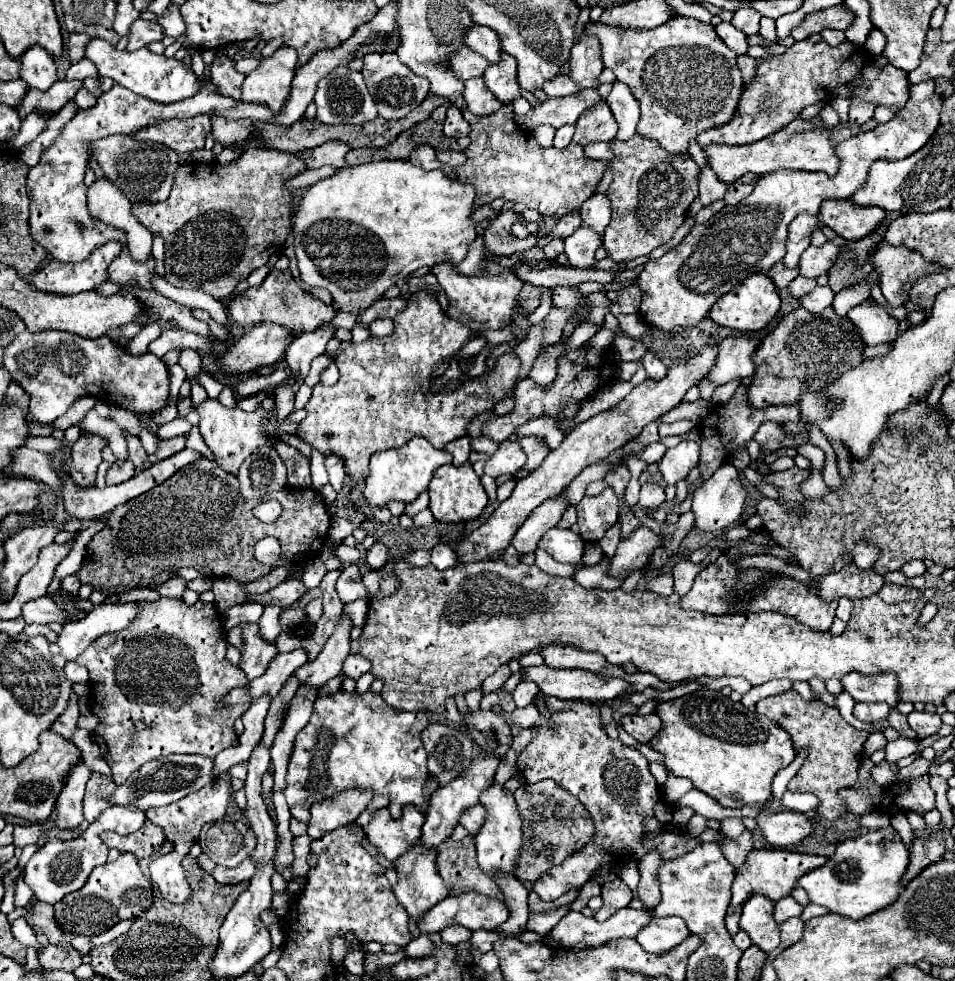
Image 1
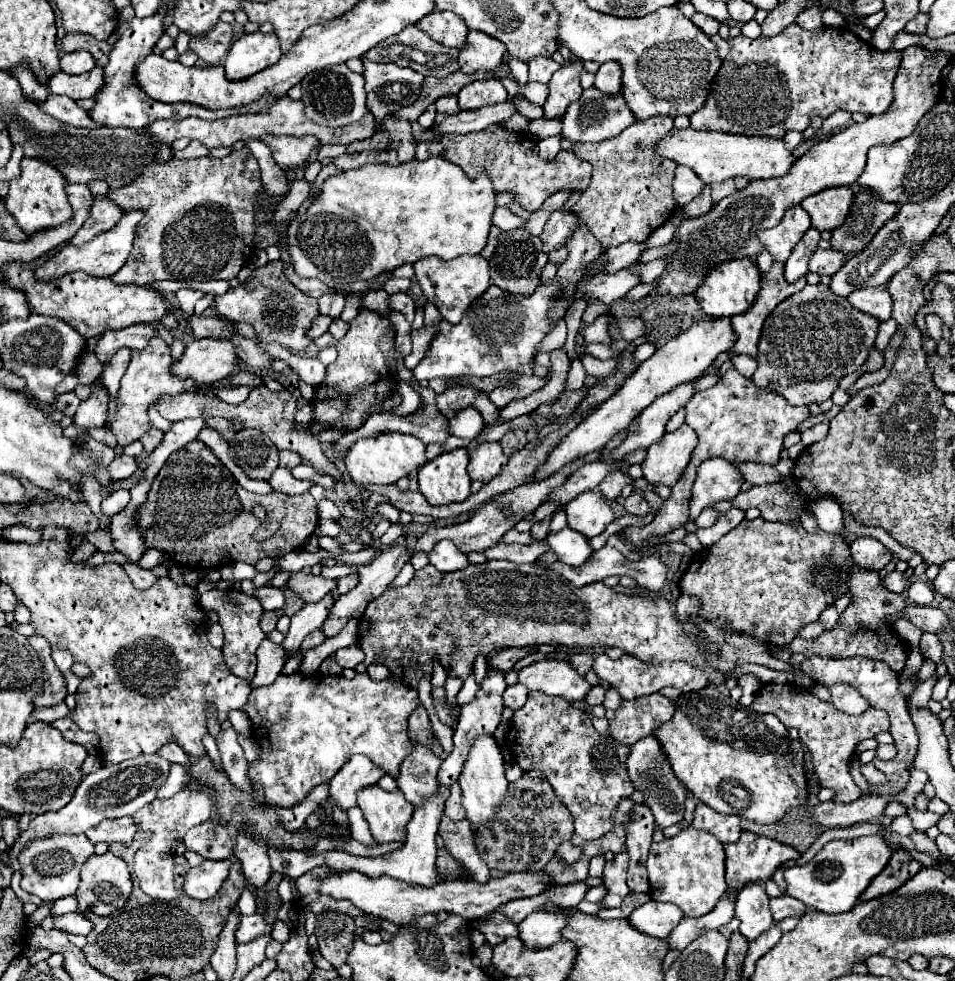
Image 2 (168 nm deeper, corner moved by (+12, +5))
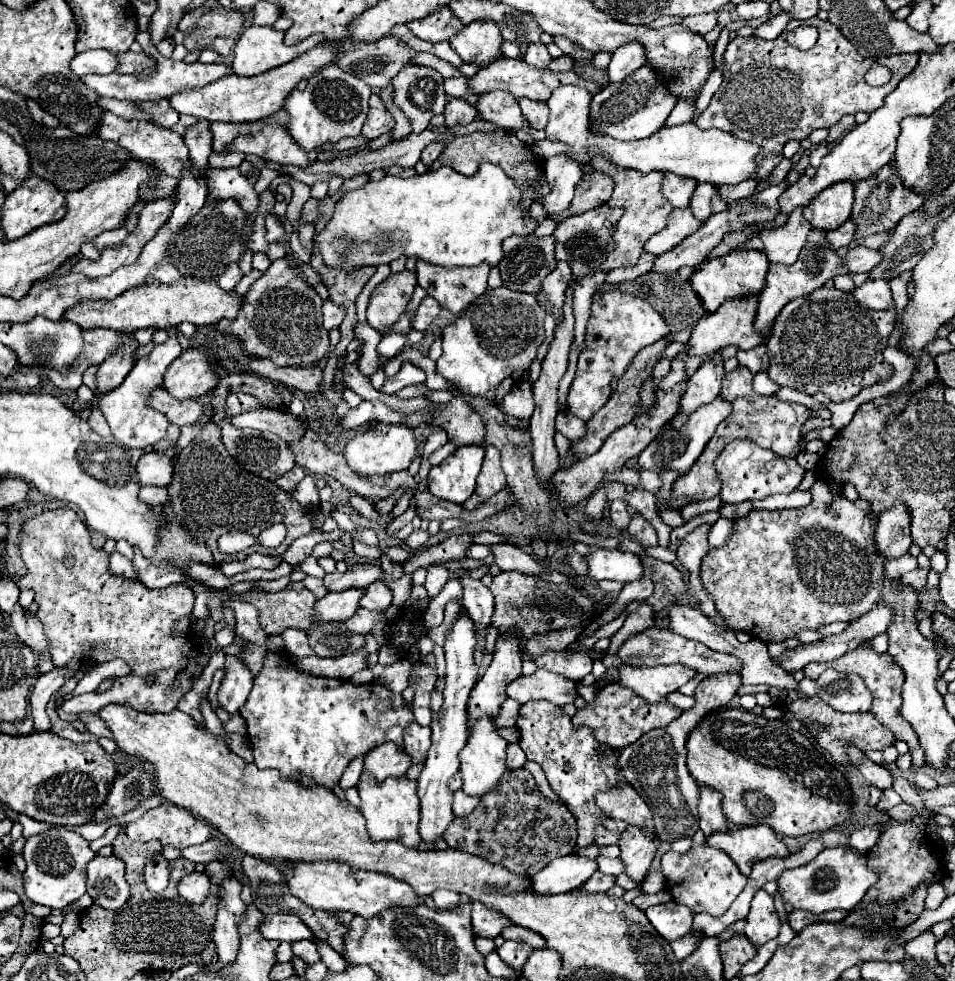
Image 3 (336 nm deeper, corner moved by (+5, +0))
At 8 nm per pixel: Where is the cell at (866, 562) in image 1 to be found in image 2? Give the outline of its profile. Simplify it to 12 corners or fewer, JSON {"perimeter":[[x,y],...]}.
{"perimeter":[[819,497],[809,511],[823,531],[841,531],[845,541],[851,533],[843,525],[837,499]]}

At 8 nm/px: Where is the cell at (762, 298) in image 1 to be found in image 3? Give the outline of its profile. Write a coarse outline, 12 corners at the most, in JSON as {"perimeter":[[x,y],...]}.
{"perimeter":[[736,250],[708,260],[690,278],[708,312],[758,296],[768,258]]}

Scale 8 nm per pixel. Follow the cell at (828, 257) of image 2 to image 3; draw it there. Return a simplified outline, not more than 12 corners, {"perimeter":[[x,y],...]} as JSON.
{"perimeter":[[856,246],[842,256],[850,274],[870,272],[882,256]]}

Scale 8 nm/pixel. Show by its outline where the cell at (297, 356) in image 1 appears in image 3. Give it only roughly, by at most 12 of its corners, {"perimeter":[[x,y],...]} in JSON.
{"perimeter":[[324,302],[324,328],[334,330],[344,320],[344,310]]}

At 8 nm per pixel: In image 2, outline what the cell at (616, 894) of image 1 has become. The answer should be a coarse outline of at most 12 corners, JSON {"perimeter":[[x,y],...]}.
{"perimeter":[[623,849],[605,865],[609,893],[603,903],[619,907],[627,885],[629,855]]}

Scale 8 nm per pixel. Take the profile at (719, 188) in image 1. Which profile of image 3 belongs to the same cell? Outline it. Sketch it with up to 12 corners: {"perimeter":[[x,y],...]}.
{"perimeter":[[666,174],[664,196],[674,208],[688,208],[696,180]]}

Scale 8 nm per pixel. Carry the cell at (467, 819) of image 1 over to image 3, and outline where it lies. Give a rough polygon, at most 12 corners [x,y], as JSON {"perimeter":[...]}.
{"perimeter":[[454,792],[454,816],[468,816],[478,798]]}

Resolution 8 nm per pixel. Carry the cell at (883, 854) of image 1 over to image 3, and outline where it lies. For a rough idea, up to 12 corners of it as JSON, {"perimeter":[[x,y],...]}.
{"perimeter":[[824,848],[778,878],[814,914],[852,910],[878,882],[868,856]]}

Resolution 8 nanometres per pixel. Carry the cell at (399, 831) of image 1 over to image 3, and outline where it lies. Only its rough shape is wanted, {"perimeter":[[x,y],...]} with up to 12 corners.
{"perimeter":[[360,776],[372,840],[420,844],[416,780]]}

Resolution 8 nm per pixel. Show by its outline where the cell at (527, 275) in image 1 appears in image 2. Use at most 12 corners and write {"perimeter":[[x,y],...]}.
{"perimeter":[[627,241],[605,251],[603,271],[615,273],[633,265],[647,243]]}

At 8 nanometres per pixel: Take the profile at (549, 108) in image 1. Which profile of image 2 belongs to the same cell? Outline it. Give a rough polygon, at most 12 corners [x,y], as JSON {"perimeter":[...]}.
{"perimeter":[[515,103],[487,105],[459,111],[429,131],[445,133],[483,131],[511,115]]}

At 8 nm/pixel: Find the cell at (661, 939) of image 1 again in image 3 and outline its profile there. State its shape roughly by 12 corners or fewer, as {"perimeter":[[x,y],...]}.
{"perimeter":[[674,900],[646,918],[666,940],[692,930],[692,910]]}

